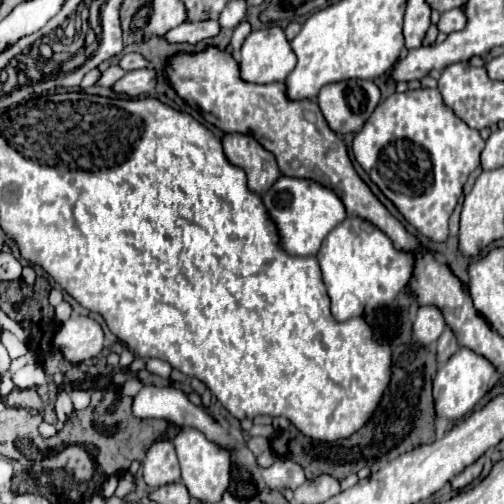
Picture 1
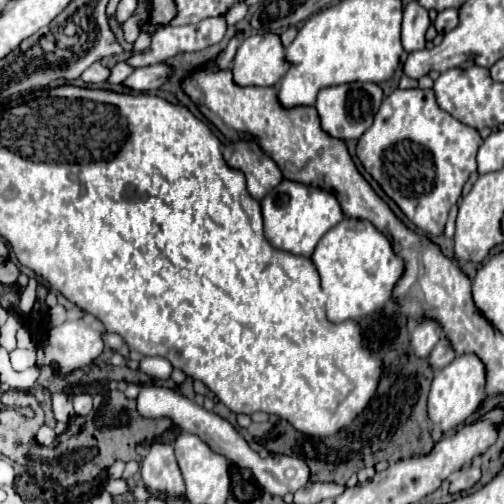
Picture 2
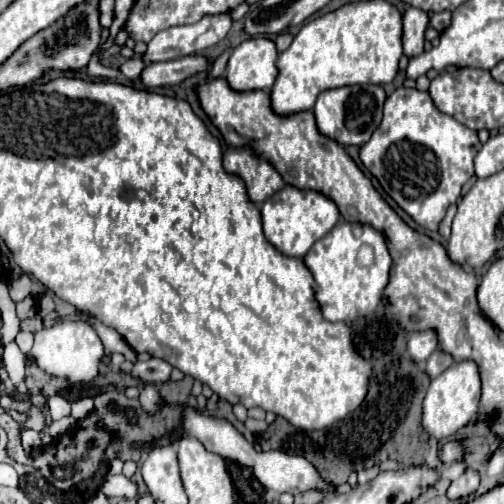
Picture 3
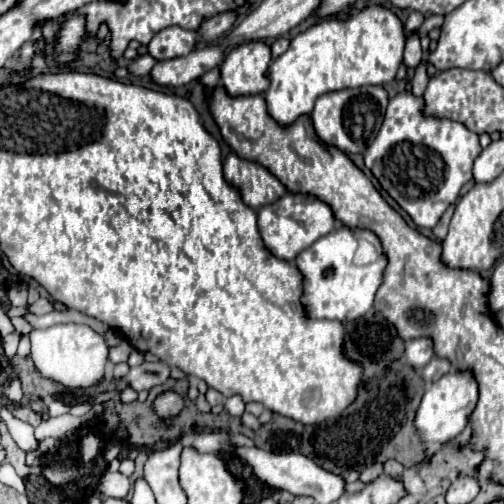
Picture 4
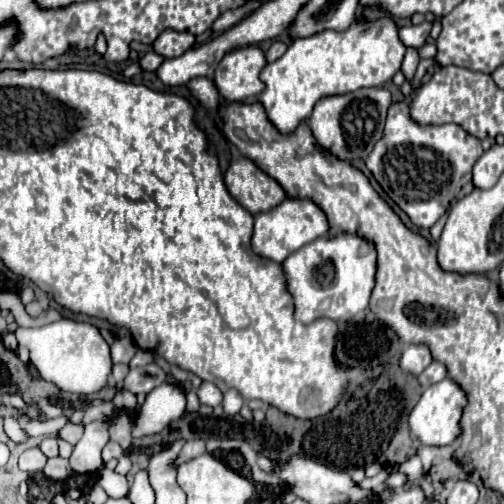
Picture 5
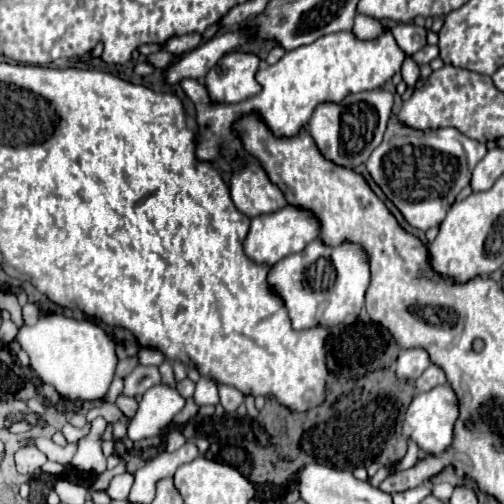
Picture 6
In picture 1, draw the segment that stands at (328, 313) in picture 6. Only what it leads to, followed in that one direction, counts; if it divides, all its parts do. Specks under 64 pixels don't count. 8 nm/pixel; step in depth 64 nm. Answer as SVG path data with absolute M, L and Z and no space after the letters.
M348 216L340 222L322 242L316 254L328 296L332 302L332 316L336 320L348 320L352 316L364 316L377 308L392 304L404 288L408 288L416 264L416 252L394 248L392 240L374 228L368 220Z

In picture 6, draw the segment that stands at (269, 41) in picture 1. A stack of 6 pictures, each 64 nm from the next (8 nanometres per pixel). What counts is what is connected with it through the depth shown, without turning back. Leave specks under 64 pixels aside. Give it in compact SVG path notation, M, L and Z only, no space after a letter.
M228 52L208 72L204 84L214 102L238 104L260 92L256 72L260 58L252 52Z

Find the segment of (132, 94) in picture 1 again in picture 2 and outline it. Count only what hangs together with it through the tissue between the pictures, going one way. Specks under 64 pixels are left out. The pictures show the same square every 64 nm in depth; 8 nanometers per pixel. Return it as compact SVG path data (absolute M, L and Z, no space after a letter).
M154 64L146 68L136 68L128 80L124 80L124 86L132 92L150 92L162 86L168 78L166 64Z

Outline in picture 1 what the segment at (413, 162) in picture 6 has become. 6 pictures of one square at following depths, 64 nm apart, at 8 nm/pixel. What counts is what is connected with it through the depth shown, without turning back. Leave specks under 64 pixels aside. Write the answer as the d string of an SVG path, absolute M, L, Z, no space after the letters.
M418 88L408 92L394 92L384 102L376 106L372 116L364 122L364 128L354 134L352 150L356 162L364 168L370 180L380 188L380 192L398 208L398 212L418 230L418 234L430 238L432 242L446 242L448 220L462 196L462 186L468 174L480 166L480 154L484 150L484 140L478 130L464 124L442 100L438 88Z

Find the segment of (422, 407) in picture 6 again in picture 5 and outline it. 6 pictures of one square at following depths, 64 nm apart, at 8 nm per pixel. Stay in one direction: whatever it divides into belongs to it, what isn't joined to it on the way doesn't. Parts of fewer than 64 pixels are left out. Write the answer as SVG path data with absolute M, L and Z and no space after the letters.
M444 378L442 382L432 384L428 390L424 390L424 394L420 396L418 404L410 414L408 422L410 422L412 434L422 444L428 444L428 446L446 446L454 442L460 436L460 418L466 404L468 404L468 394L452 378Z

